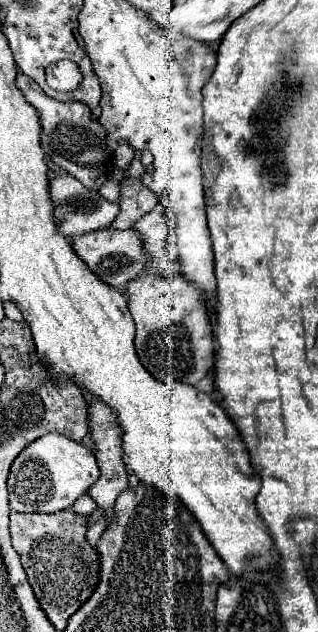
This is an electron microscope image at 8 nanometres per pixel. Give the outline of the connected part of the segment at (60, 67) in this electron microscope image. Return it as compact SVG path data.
M69 60L55 62L53 66L47 68L47 84L59 92L75 90L79 82L81 82L81 72L77 70L77 64Z

